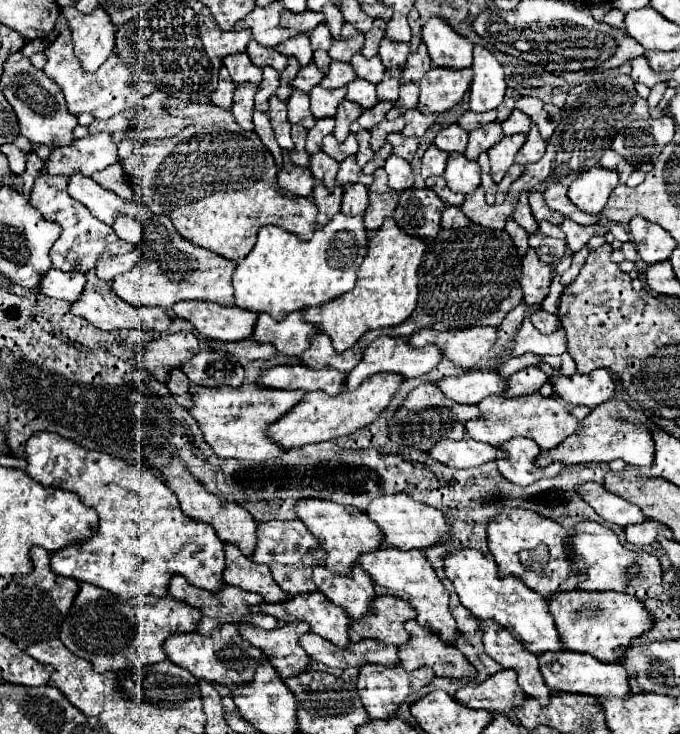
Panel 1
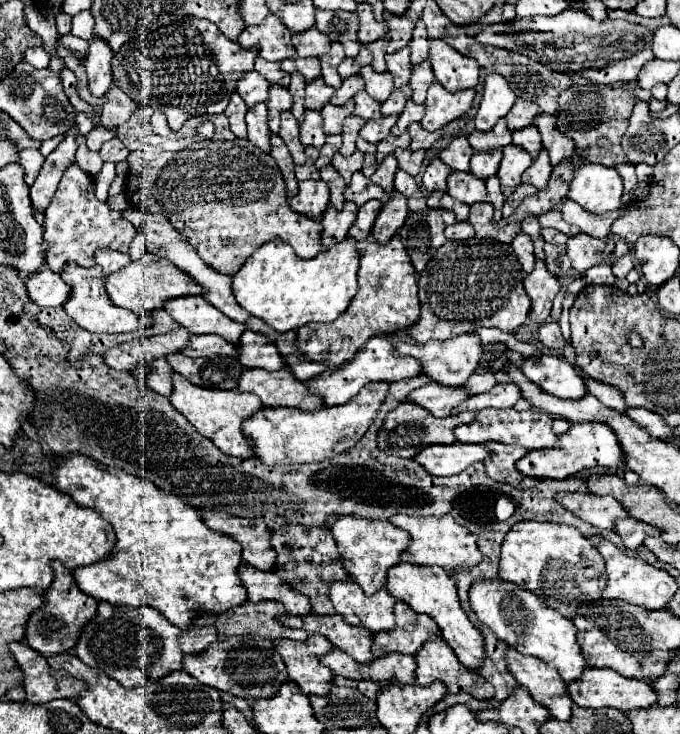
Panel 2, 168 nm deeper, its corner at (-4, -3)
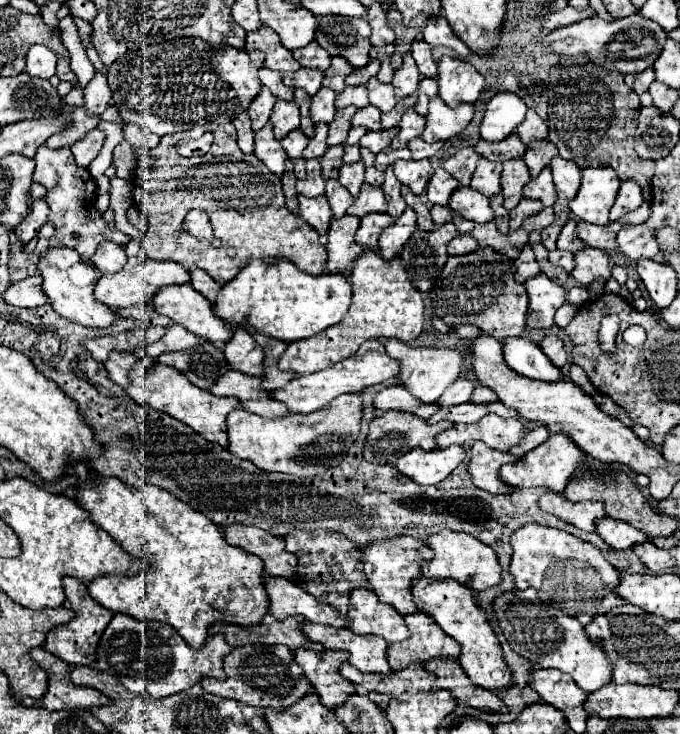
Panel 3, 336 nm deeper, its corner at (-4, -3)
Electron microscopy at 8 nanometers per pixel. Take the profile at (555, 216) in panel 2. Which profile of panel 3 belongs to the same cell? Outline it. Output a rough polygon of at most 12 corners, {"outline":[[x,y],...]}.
{"outline":[[569,219],[557,239],[559,249],[575,253],[585,247],[575,233],[577,221]]}

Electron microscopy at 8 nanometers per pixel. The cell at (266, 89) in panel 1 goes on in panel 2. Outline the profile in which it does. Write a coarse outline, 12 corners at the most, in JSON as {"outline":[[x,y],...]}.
{"outline":[[271,87],[269,129],[279,133],[281,113],[291,111],[289,89]]}

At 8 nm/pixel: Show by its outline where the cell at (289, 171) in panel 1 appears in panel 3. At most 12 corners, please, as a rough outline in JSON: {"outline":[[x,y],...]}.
{"outline":[[299,195],[299,215],[319,235],[333,217],[329,201]]}

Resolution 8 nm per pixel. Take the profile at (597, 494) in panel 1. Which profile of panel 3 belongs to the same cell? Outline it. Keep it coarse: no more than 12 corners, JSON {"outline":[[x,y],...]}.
{"outline":[[547,491],[539,507],[583,531],[605,517],[601,501]]}

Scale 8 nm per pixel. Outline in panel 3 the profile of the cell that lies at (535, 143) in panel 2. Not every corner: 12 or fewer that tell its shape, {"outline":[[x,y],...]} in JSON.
{"outline":[[551,141],[533,143],[525,149],[531,177],[549,165],[557,155]]}

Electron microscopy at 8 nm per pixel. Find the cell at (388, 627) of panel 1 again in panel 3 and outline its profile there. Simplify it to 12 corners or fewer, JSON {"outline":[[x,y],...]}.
{"outline":[[429,615],[405,617],[411,637],[387,647],[393,671],[457,657],[459,643]]}

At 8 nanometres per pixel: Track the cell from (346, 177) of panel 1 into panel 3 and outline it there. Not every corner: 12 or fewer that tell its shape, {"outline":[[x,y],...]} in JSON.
{"outline":[[363,183],[349,215],[385,213],[387,201],[381,187]]}

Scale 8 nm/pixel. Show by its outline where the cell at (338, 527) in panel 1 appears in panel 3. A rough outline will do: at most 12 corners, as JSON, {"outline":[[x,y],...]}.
{"outline":[[397,537],[361,547],[367,587],[401,615],[433,551]]}

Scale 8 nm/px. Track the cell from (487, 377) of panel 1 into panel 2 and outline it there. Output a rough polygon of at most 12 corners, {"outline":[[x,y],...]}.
{"outline":[[427,383],[407,395],[433,417],[447,417],[469,395]]}

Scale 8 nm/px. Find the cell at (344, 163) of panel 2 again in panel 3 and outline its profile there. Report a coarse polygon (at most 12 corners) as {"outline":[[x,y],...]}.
{"outline":[[363,161],[345,163],[339,171],[343,183],[353,197],[363,185]]}

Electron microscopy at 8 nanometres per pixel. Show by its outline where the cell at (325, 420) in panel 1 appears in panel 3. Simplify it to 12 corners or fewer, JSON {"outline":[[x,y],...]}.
{"outline":[[363,399],[227,417],[229,451],[263,471],[323,475],[359,435]]}

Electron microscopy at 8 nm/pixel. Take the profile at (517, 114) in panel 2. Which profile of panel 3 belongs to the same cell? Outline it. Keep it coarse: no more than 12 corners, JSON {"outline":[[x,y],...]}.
{"outline":[[529,109],[517,135],[525,145],[547,139],[547,125]]}

